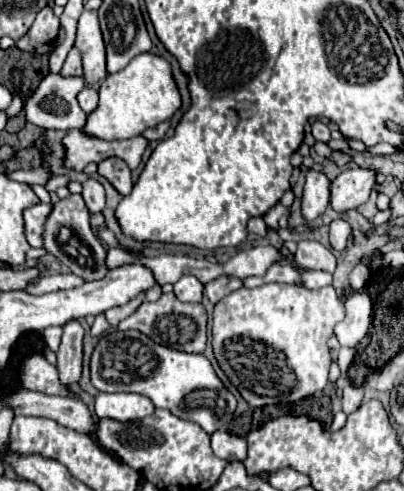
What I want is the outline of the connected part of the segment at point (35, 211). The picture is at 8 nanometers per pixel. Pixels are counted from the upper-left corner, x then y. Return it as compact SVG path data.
M34 204L34 206L28 206L24 210L24 222L26 222L26 240L32 248L42 248L42 224L44 224L44 218L48 216L48 210L52 210L50 204Z

